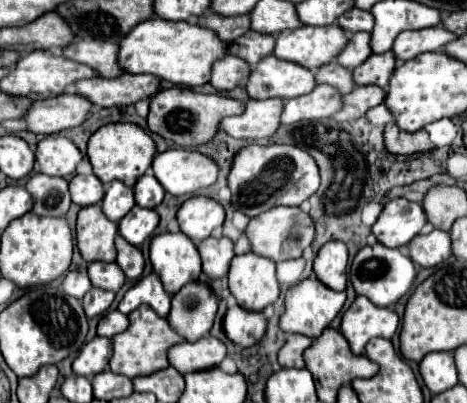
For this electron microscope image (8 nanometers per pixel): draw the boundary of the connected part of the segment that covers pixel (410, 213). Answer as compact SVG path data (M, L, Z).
M392 199L372 225L372 233L386 247L404 247L420 233L424 223L426 215L422 205L408 199Z

